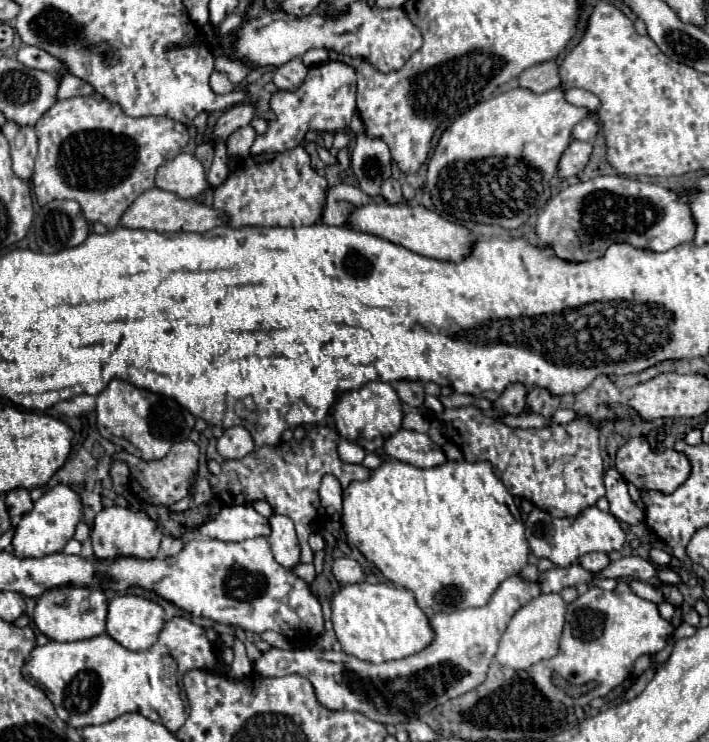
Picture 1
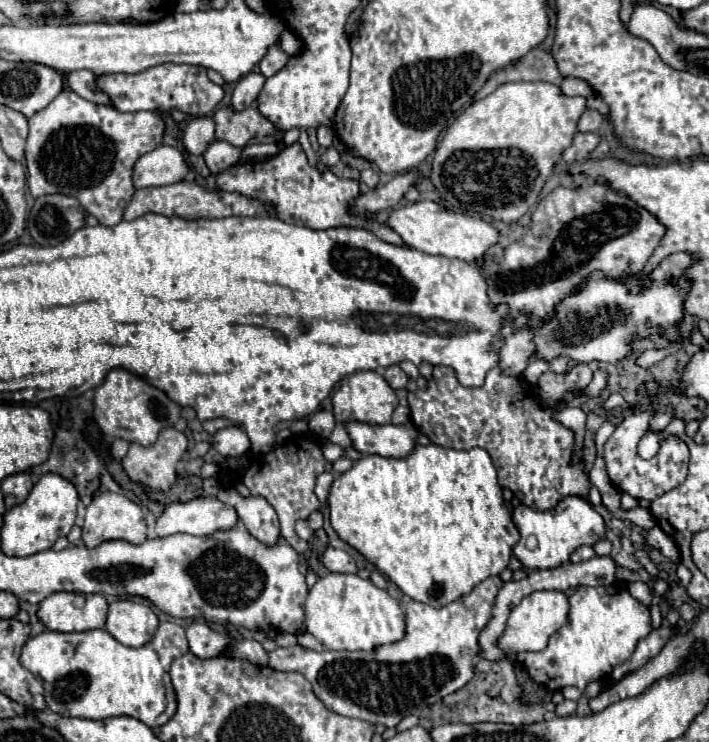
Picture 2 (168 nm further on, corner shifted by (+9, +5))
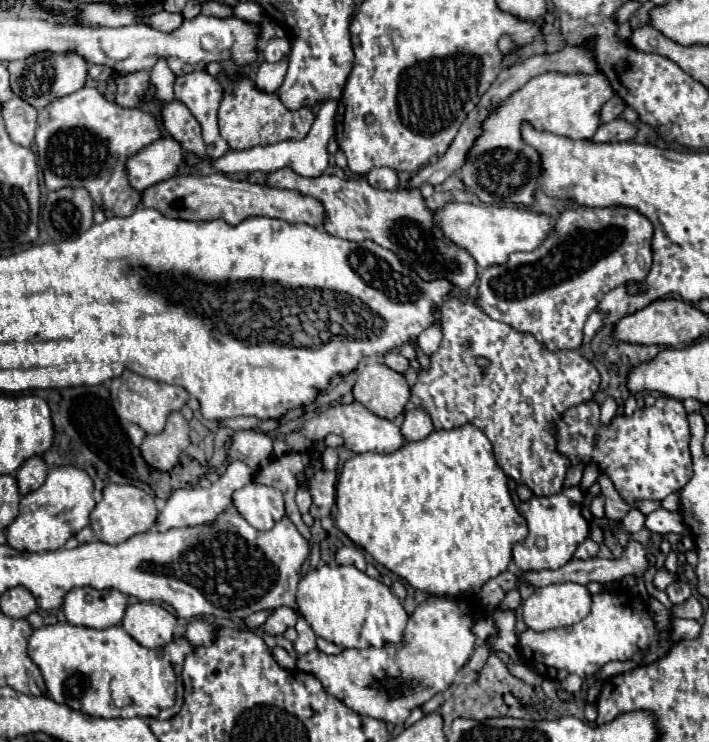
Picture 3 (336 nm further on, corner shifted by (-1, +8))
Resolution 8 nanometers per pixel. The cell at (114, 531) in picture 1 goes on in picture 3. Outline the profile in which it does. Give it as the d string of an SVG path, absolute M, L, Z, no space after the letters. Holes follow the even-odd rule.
M108 484L104 488L102 500L96 504L96 508L90 514L90 526L98 540L106 544L120 544L126 538L148 532L156 522L156 504L150 494L136 486L122 486L122 484Z

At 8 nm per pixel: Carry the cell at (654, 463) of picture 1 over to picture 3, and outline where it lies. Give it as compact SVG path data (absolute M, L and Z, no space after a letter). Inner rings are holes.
M660 396L654 406L638 408L632 416L614 416L606 426L598 420L598 402L582 402L568 408L556 422L556 448L576 464L596 464L608 474L626 504L638 500L664 500L690 480L690 428L682 402Z

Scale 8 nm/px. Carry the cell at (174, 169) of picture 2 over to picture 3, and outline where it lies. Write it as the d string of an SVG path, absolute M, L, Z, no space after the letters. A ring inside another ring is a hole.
M162 136L130 156L124 164L128 182L136 192L172 178L182 162L182 146L170 136Z

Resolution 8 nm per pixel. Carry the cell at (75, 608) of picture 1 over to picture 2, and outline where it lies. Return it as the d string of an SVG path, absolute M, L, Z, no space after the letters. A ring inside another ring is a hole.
M52 593L38 605L38 619L48 631L88 631L102 629L108 613L104 595L92 593Z

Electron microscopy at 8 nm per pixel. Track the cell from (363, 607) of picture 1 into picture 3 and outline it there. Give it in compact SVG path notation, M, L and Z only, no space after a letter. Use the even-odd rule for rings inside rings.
M322 564L318 568L308 570L302 580L298 582L296 590L296 604L298 612L304 616L308 626L314 630L316 636L322 636L328 642L334 642L340 648L382 648L384 644L398 644L402 640L408 614L402 608L400 600L390 592L388 586L370 578L366 572L360 572L354 566L330 566Z

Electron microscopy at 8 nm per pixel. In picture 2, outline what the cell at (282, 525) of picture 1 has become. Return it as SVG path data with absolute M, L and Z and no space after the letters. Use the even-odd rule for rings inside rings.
M222 489L218 493L218 499L232 505L238 511L238 517L246 525L246 529L264 545L272 547L280 539L280 523L276 517L276 511L268 501L262 497L240 497L236 489Z

